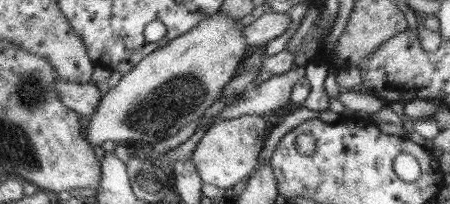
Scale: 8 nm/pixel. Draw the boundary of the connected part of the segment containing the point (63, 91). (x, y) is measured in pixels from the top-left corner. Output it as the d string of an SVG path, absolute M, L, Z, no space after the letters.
M57 78L54 82L54 90L62 104L80 116L88 116L88 118L97 111L96 107L102 98L99 88L91 83L77 84Z

